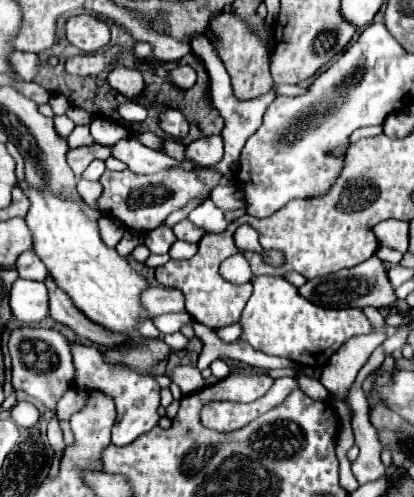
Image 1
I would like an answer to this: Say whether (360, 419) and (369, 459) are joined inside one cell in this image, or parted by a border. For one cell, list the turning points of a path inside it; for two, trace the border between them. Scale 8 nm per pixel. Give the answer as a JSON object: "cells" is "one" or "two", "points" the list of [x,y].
{"cells":"one","points":[[368,439]]}

